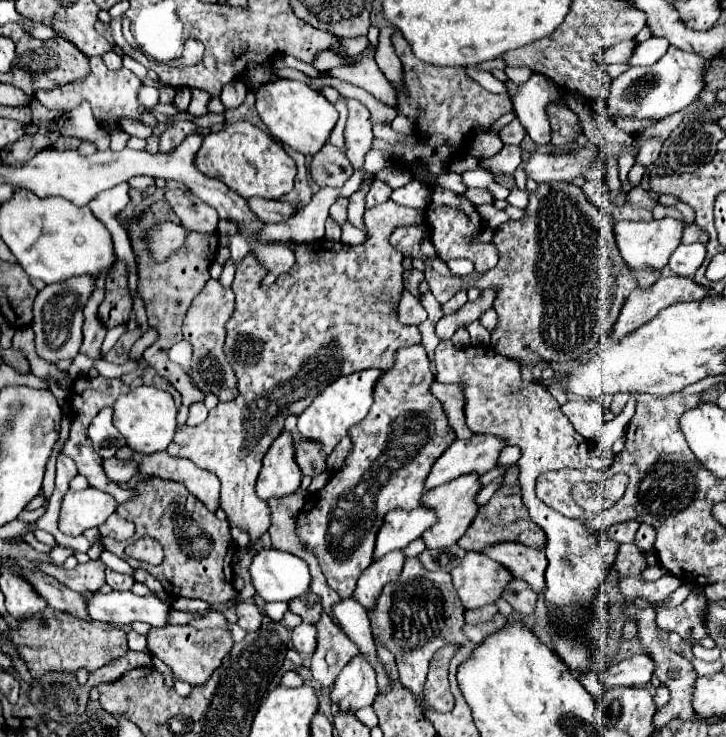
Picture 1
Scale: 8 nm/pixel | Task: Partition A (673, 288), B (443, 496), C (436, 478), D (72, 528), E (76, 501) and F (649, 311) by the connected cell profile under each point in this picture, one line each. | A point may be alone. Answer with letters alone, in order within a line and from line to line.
A F
B
C
D E

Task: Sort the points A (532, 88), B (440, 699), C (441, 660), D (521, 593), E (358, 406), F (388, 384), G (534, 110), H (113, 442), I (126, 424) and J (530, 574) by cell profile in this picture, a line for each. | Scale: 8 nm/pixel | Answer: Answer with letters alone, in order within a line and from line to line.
A G
B C
D
E
F
H
I
J

